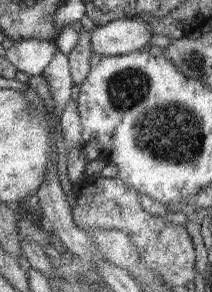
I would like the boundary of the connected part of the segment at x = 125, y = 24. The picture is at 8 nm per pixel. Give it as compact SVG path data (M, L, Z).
M127 16L91 31L91 48L101 56L126 55L146 47L153 37L147 17Z

